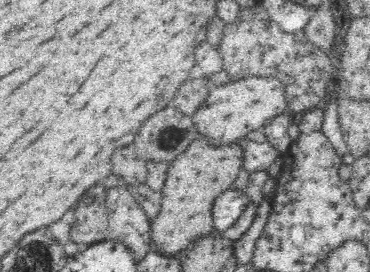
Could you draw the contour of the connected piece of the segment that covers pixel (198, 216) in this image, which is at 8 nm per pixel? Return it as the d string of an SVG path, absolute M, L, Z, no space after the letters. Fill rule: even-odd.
M199 138L173 160L163 188L161 214L153 220L153 246L159 252L174 255L182 252L197 238L214 230L213 202L222 192L233 187L243 168L243 148L237 142L227 146L209 146L207 138Z

